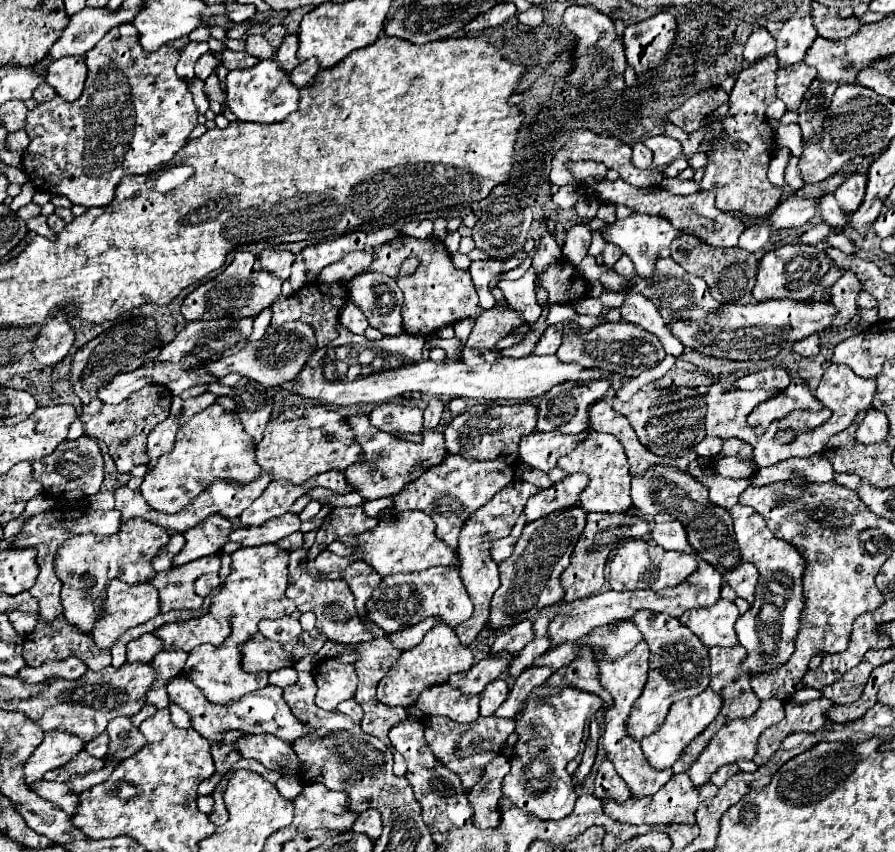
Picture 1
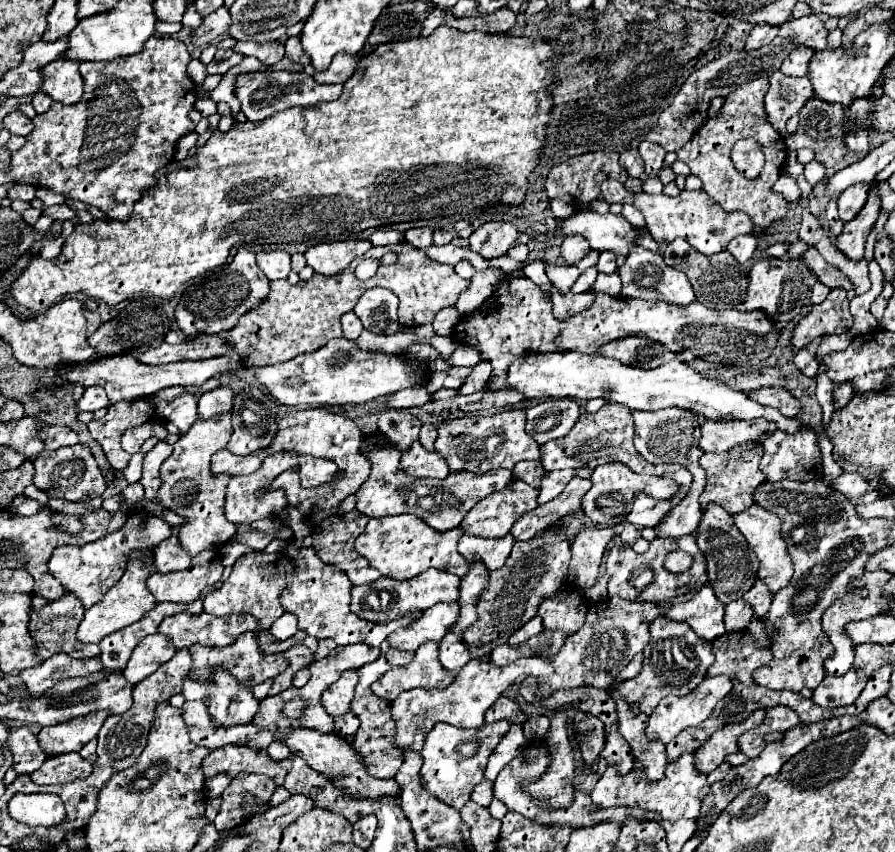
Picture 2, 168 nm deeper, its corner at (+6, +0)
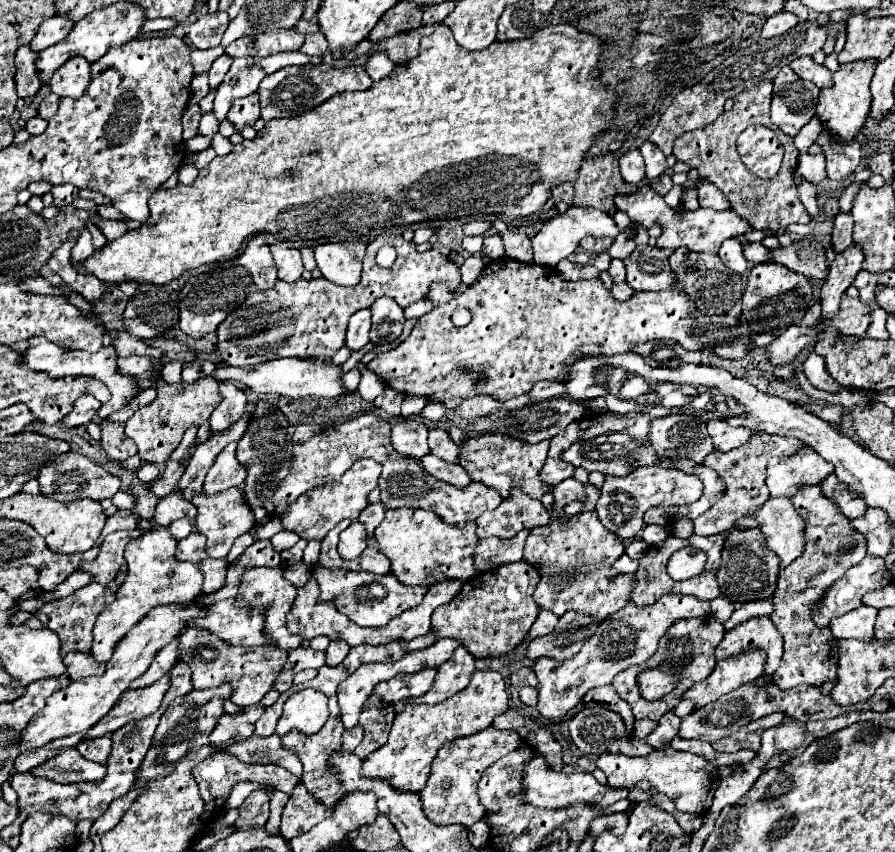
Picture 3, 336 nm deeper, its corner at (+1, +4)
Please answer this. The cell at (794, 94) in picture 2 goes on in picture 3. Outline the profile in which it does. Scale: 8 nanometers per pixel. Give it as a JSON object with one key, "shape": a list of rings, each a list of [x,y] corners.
{"shape":[[[785,66],[773,80],[771,122],[787,136],[795,136],[815,114],[817,96],[819,88],[813,82],[799,78],[789,66]]]}

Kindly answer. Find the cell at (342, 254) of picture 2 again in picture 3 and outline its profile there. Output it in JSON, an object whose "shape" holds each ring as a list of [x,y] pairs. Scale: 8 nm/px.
{"shape":[[[365,242],[319,244],[313,250],[317,266],[327,280],[339,286],[355,286],[359,282]]]}

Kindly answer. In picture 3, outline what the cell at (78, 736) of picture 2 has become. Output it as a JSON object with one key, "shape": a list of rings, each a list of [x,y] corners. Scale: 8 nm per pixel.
{"shape":[[[163,676],[147,688],[125,690],[121,694],[119,702],[111,708],[111,712],[87,730],[85,740],[101,738],[105,734],[111,734],[115,728],[121,728],[129,720],[141,720],[141,718],[151,716],[153,712],[157,712],[163,696],[167,692],[167,684],[169,684],[169,676]]]}

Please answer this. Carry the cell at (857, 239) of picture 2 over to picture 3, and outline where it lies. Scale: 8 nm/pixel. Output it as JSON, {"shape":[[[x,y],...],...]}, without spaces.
{"shape":[[[857,242],[845,248],[843,252],[835,254],[827,282],[821,288],[821,304],[823,304],[821,318],[833,316],[839,310],[841,294],[853,284],[857,272],[861,270],[861,264],[863,264],[863,246],[859,246]]]}

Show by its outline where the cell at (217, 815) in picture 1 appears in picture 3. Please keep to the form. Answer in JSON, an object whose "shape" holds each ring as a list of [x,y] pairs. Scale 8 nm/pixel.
{"shape":[[[265,788],[253,790],[245,802],[239,806],[239,818],[235,822],[237,828],[257,828],[263,826],[269,818],[269,800],[271,792]]]}

